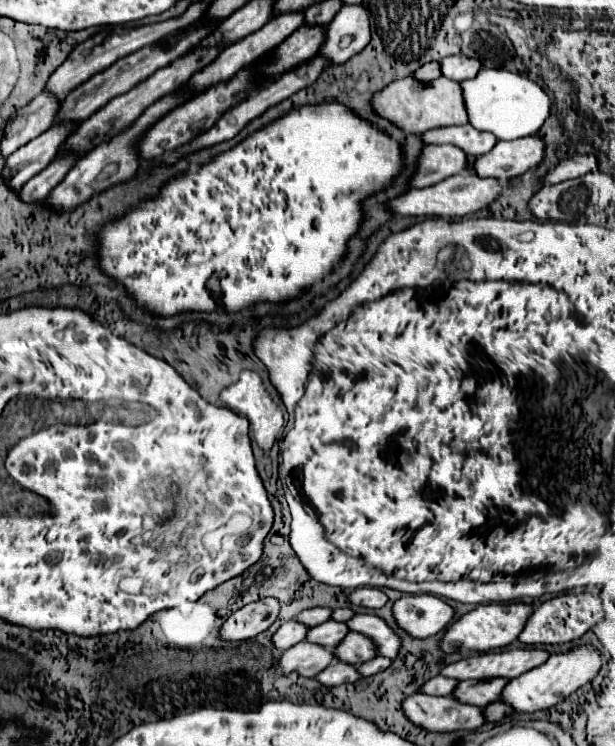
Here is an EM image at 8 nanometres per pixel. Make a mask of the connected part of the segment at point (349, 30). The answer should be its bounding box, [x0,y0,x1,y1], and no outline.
[320,5,370,63]

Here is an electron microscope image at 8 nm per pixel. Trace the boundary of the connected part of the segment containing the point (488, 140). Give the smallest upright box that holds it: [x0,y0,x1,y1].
[422,125,496,157]

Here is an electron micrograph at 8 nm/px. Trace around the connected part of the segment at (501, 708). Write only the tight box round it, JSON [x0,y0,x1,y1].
[484,701,514,723]

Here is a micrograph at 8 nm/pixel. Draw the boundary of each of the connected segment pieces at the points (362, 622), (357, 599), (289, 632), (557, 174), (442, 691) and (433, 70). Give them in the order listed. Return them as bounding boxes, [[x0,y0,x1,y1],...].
[[348,613,400,659],[350,587,388,609],[274,621,310,651],[548,155,598,183],[420,675,458,695],[414,63,442,83]]

